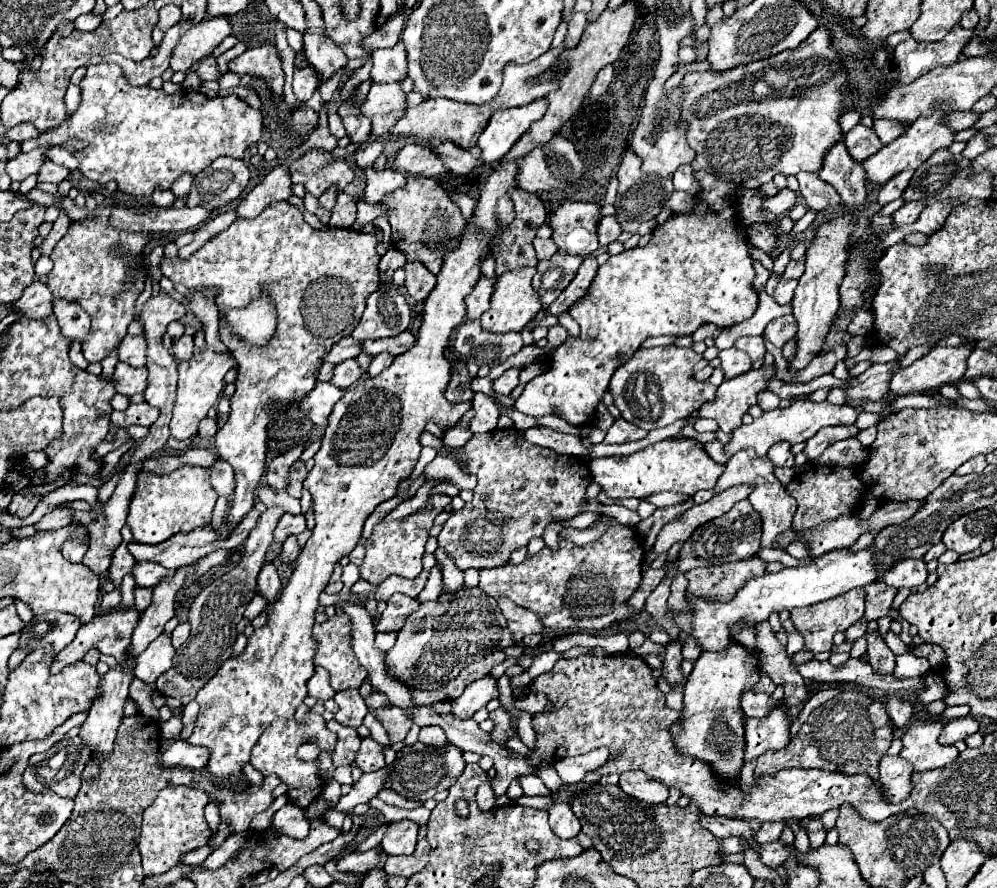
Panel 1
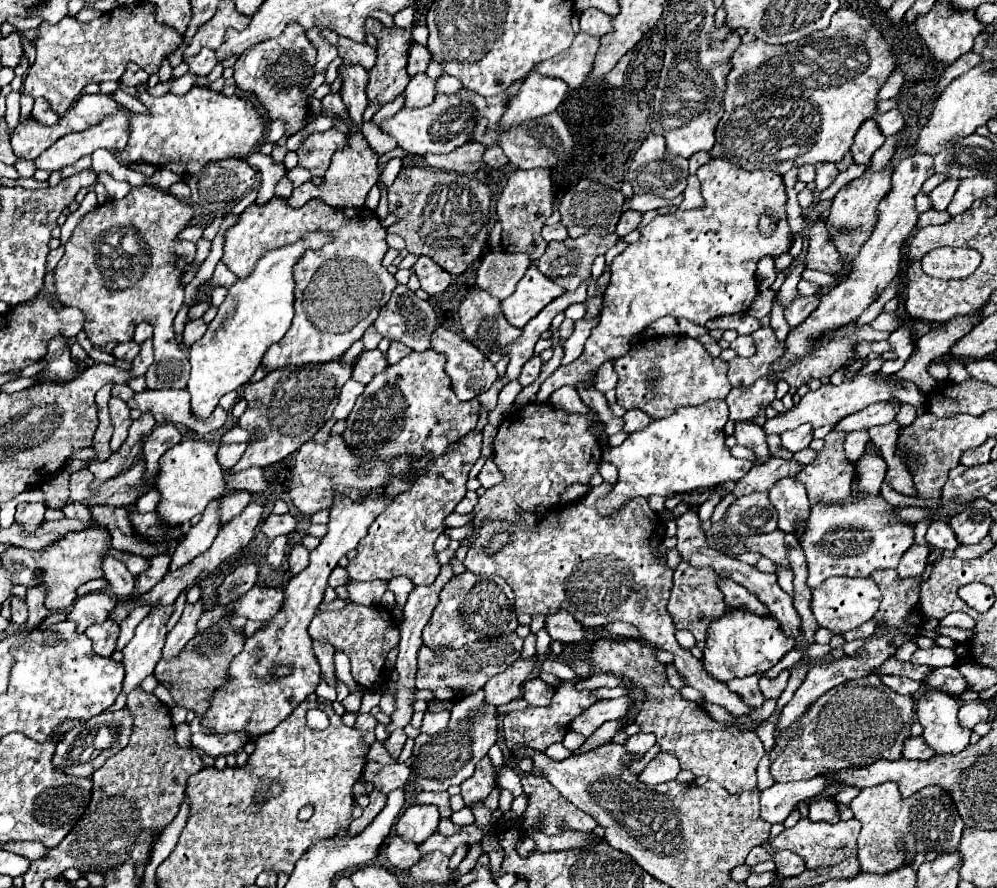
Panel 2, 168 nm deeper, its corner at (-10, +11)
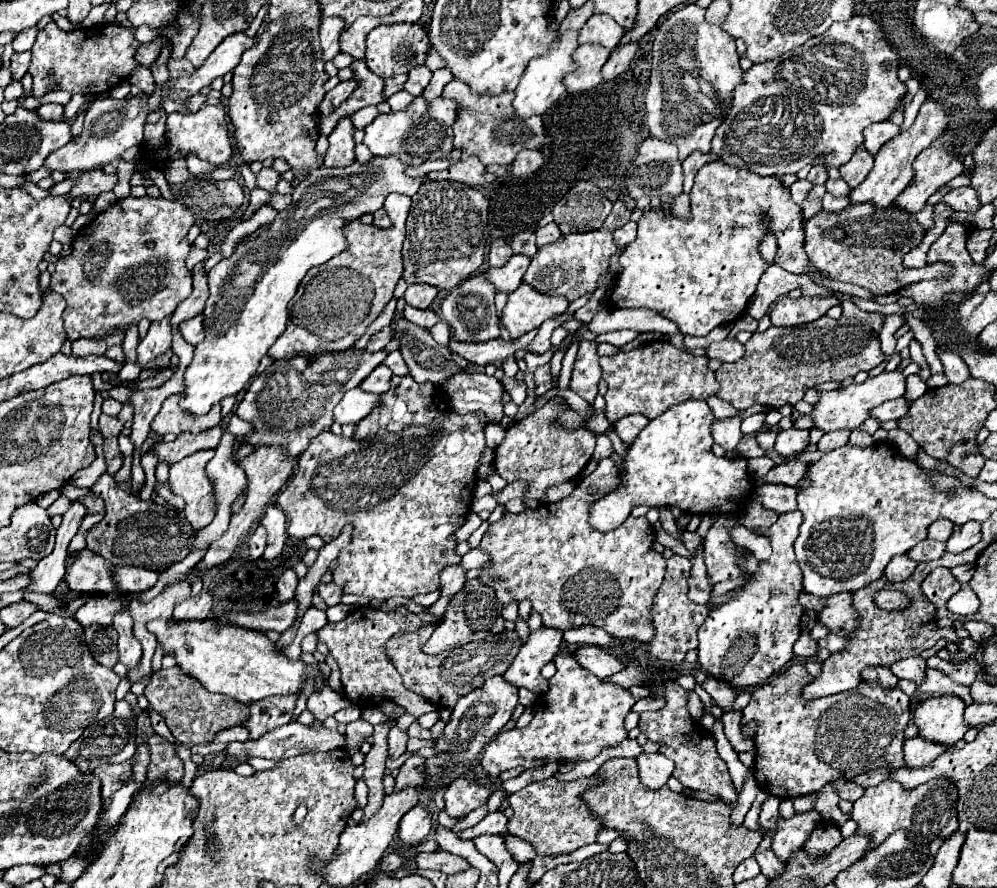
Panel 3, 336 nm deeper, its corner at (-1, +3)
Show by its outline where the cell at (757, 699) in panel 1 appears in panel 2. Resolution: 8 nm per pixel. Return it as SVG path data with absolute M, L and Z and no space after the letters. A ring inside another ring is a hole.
M746 676L746 678L734 678L726 682L728 690L738 694L750 708L760 708L764 704L764 696L758 690L758 676Z

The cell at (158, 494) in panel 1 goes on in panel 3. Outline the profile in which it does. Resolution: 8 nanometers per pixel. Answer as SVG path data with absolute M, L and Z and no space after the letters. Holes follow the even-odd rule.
M199 450L169 468L171 492L185 500L185 516L195 530L213 520L213 488L205 476L205 464L213 458L213 450Z

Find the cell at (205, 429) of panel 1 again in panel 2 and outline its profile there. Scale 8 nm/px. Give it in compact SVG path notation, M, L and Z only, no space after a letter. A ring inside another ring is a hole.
M144 390L134 394L126 404L128 408L138 408L142 412L152 410L158 424L182 424L198 434L218 430L228 416L228 412L218 406L206 420L196 418L191 412L187 390Z

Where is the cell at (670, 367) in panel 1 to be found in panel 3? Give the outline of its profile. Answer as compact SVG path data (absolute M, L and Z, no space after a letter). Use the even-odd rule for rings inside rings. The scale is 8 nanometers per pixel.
M667 340L647 342L629 352L619 352L615 356L603 356L603 380L607 382L607 420L613 424L629 414L643 414L649 420L663 414L669 406L687 402L687 400L707 400L717 394L719 384L715 372L707 366L707 356L693 356L681 352Z

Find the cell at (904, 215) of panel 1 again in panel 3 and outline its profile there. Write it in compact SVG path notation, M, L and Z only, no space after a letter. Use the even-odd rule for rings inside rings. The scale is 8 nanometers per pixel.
M963 186L963 188L955 188L949 190L943 200L943 204L947 204L953 210L965 210L965 212L975 212L981 204L977 198L977 192L971 186Z

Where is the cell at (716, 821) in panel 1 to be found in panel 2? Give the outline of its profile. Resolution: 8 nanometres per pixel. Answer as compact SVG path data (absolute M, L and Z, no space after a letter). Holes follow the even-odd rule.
M818 776L818 778L806 780L806 782L774 784L774 786L764 790L762 816L770 824L782 824L800 800L822 796L824 790L832 784L834 784L834 780L828 776Z

